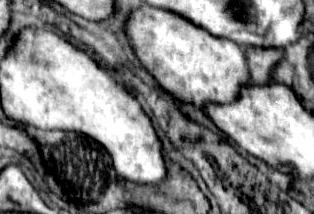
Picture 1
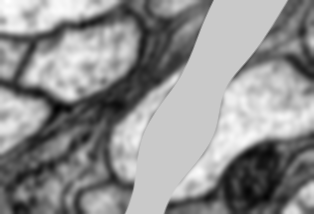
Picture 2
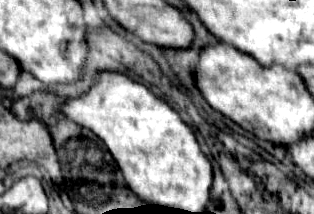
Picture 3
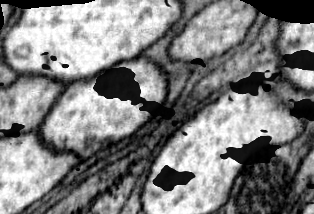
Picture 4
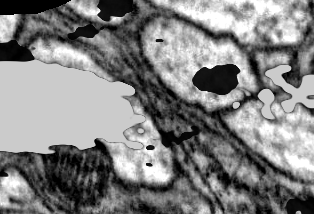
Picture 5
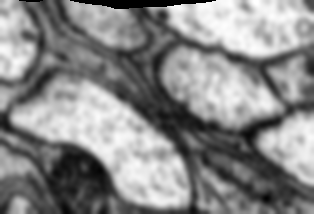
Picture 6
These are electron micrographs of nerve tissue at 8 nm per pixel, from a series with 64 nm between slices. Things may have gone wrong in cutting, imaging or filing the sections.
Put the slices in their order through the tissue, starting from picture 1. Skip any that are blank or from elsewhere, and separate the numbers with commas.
1, 5, 2, 6, 4, 3

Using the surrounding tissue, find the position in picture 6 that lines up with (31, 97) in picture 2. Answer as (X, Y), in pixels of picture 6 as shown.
(256, 117)

